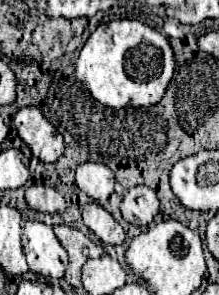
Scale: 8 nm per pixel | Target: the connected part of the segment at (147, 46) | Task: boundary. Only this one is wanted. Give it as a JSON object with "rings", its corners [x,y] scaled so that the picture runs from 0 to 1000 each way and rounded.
{"rings":[[[530,64],[457,78],[402,125],[347,200],[338,247],[438,342],[548,369],[712,356],[758,315],[795,227],[795,173],[740,112],[621,64]]]}

